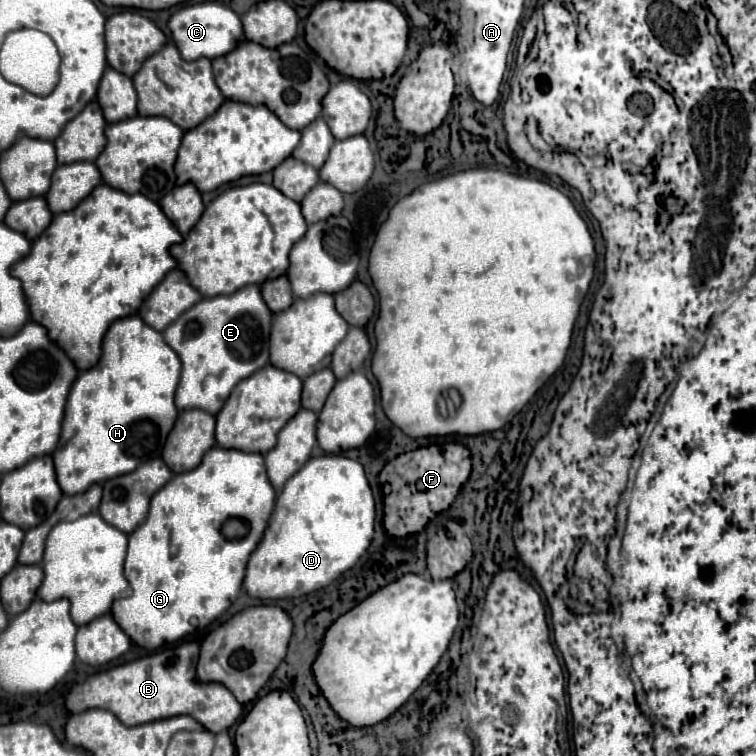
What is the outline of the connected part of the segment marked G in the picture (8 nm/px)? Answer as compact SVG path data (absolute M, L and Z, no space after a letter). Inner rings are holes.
M214 446L204 454L198 468L176 474L162 490L152 496L148 518L128 536L130 544L124 574L132 594L128 598L118 598L112 604L112 618L118 622L118 626L122 626L122 630L126 630L126 634L138 646L156 650L166 644L174 644L180 638L214 622L242 588L246 562L264 534L274 500L276 492L268 482L262 454ZM246 518L248 532L244 536L228 538L222 534L222 526L228 520L240 520L246 524Z

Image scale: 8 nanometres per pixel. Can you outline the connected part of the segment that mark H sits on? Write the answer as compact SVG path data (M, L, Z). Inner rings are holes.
M128 316L128 318L122 318L118 322L114 322L110 326L110 330L106 332L106 338L102 342L102 358L100 362L90 368L90 370L84 370L76 382L72 384L70 392L68 394L68 404L66 404L66 414L64 414L64 422L62 422L62 436L60 436L60 442L54 450L54 466L56 466L56 478L58 478L58 484L62 486L62 492L64 494L80 494L84 492L88 486L92 484L98 484L98 482L104 482L104 480L110 480L110 478L116 478L118 474L128 474L132 472L138 464L146 462L146 460L152 460L152 458L158 458L162 454L162 448L164 448L164 442L166 442L166 436L168 432L172 430L174 422L176 422L176 416L178 416L178 410L174 406L174 392L176 392L176 386L178 386L178 378L180 378L180 358L178 354L164 342L162 334L150 326L146 326L146 322L142 322L140 316Z

